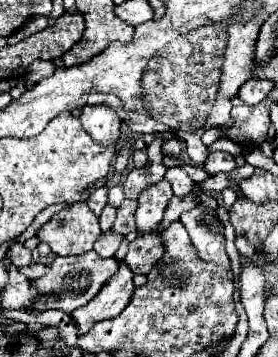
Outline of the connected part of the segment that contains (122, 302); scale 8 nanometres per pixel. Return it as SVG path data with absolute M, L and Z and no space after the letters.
M120 263L118 273L108 281L108 285L104 285L104 289L100 289L100 293L88 305L70 313L78 335L88 333L88 329L100 321L112 319L122 313L122 309L130 303L134 291L132 277L134 273L124 263Z

